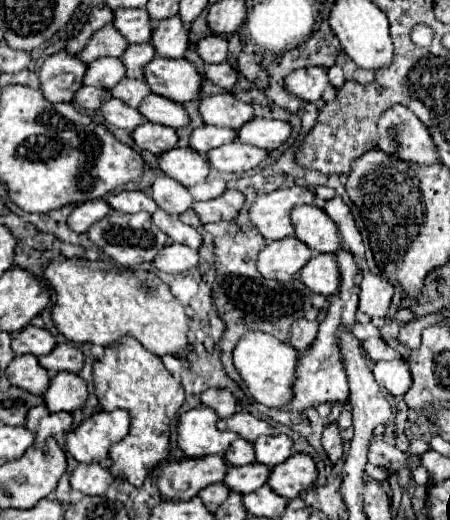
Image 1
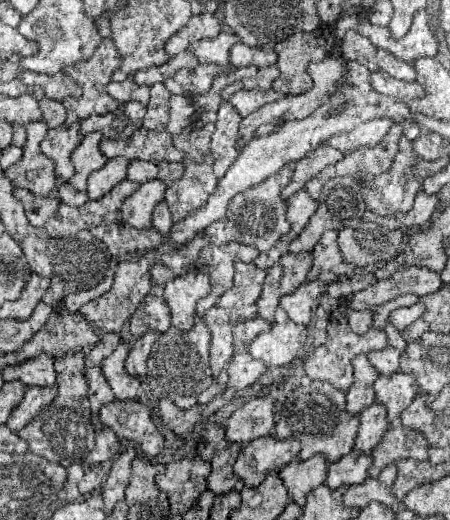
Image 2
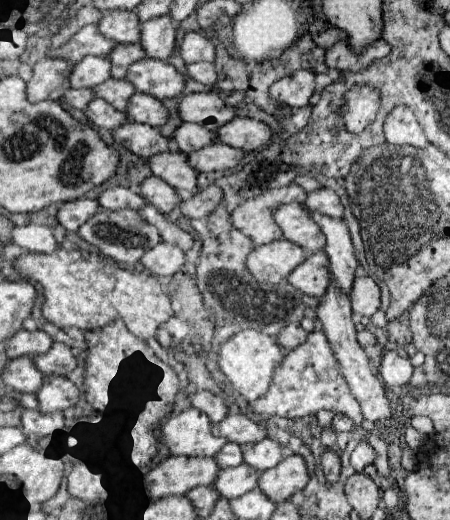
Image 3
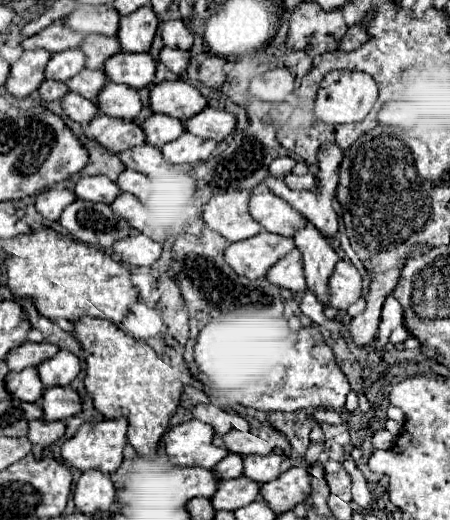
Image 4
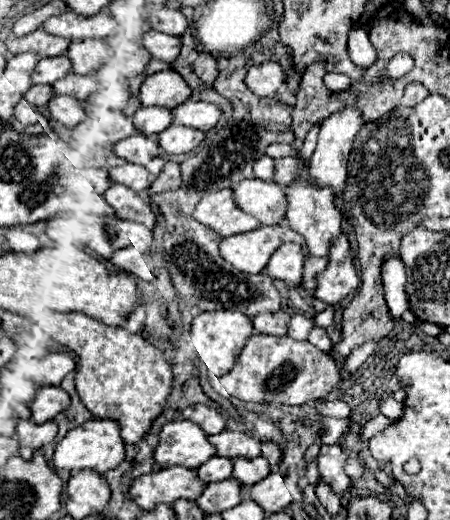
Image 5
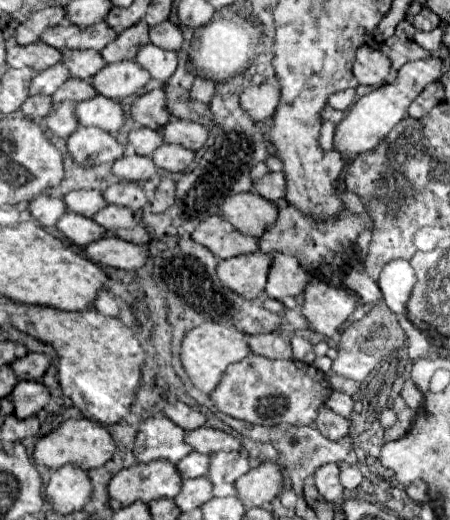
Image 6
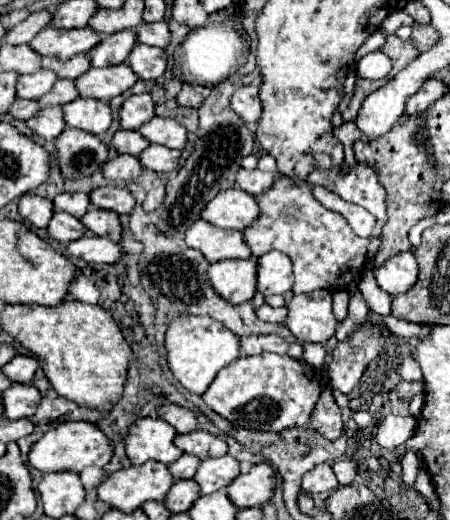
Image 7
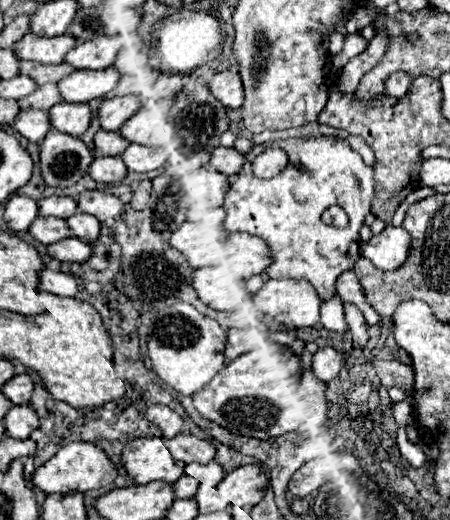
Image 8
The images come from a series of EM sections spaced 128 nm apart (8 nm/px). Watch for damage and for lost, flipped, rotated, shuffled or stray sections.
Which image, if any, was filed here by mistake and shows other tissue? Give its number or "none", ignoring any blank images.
2

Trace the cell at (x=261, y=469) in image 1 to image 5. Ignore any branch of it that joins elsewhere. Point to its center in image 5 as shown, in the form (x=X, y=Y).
(x=216, y=499)

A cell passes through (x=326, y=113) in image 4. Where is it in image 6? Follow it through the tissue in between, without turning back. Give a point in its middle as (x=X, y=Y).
(x=316, y=43)

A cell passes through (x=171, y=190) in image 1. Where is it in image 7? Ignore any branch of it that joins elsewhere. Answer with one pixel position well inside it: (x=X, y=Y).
(x=113, y=198)

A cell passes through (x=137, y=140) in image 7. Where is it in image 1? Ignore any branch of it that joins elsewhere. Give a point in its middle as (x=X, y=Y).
(x=204, y=138)

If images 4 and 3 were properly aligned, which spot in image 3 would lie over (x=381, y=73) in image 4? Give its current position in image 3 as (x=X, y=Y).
(x=393, y=82)

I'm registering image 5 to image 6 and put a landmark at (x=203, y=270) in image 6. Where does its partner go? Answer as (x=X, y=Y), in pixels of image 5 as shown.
(x=196, y=252)

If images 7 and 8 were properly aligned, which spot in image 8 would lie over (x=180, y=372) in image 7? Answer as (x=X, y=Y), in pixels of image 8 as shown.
(x=176, y=372)

